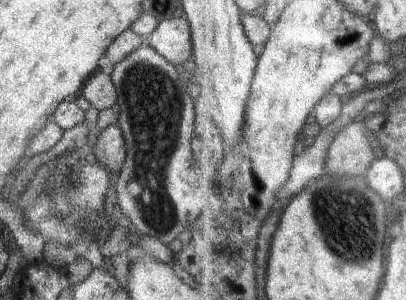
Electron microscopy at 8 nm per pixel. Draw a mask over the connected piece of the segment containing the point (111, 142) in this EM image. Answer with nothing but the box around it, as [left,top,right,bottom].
[94,125,126,173]

